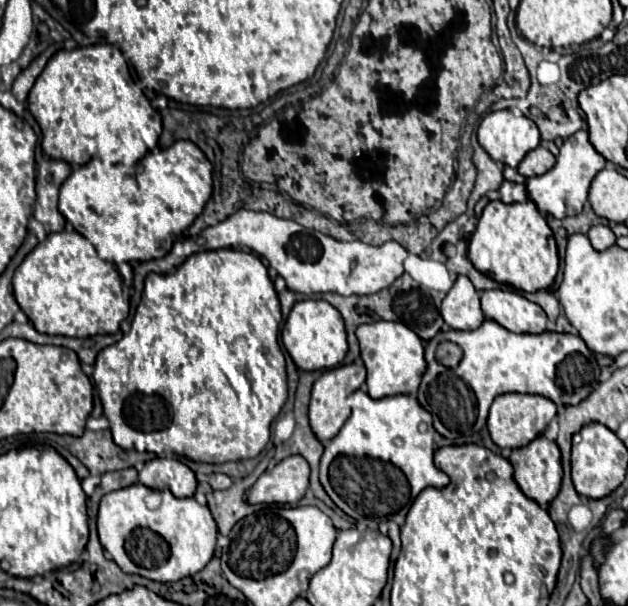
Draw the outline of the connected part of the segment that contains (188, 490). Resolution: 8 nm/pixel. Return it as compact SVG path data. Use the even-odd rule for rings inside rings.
M155 457L139 471L139 483L155 491L171 491L175 497L193 497L197 479L195 473L177 459Z

